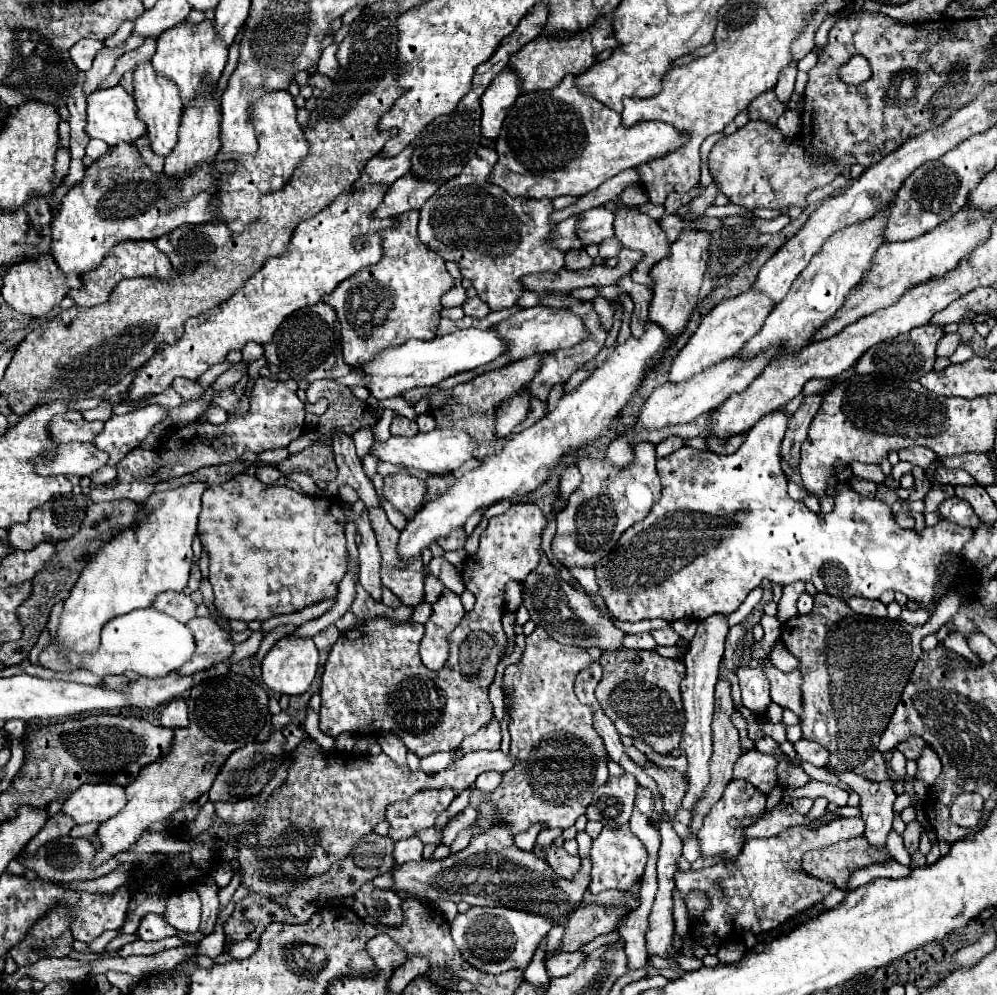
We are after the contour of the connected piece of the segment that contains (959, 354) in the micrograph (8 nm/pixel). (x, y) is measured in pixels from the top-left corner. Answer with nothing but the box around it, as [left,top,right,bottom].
[949,343,973,363]

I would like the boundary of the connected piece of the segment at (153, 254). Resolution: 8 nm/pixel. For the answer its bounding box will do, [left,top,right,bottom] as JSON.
[67,241,175,307]

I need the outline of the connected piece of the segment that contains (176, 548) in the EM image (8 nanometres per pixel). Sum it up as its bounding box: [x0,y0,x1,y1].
[57,481,209,653]

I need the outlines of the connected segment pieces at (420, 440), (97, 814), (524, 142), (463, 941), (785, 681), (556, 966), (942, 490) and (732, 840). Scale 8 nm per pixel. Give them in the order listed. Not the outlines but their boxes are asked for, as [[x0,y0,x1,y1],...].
[[371,429,477,473],[61,783,127,825],[489,75,685,197],[451,907,551,973],[761,661,801,715],[545,951,585,977],[925,485,955,513],[699,779,765,859]]

